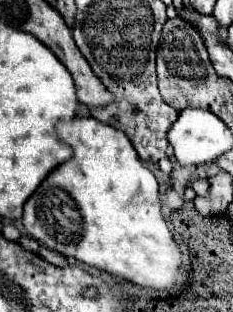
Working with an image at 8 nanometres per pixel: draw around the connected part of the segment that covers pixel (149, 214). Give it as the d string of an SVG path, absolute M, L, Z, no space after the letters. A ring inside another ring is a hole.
M74 116L74 120L60 120L56 124L58 138L72 148L72 158L58 164L50 176L36 188L36 192L26 200L22 222L26 232L48 246L54 252L72 256L84 264L106 270L112 276L126 278L138 286L148 286L154 290L166 290L168 294L182 292L186 286L186 272L180 272L182 258L180 248L168 230L160 204L158 204L158 182L154 174L142 166L132 142L124 132L102 126L92 116Z

